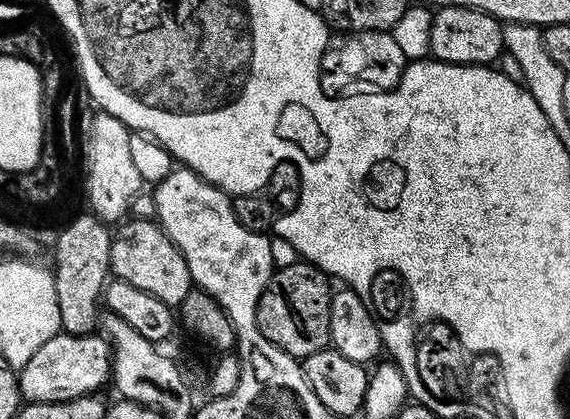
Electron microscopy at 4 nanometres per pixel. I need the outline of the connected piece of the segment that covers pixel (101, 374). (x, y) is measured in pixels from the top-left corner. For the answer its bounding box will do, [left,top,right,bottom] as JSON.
[19,331,111,402]

